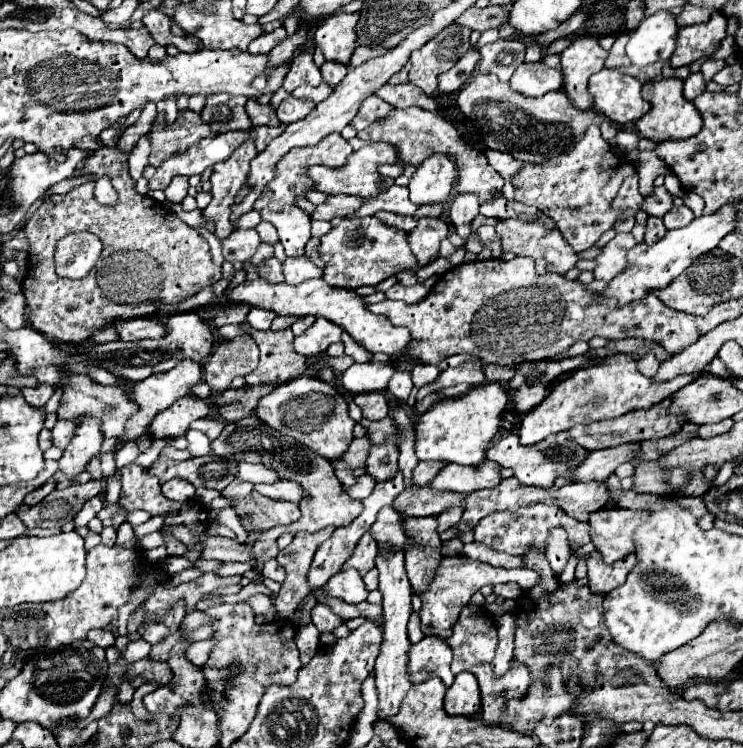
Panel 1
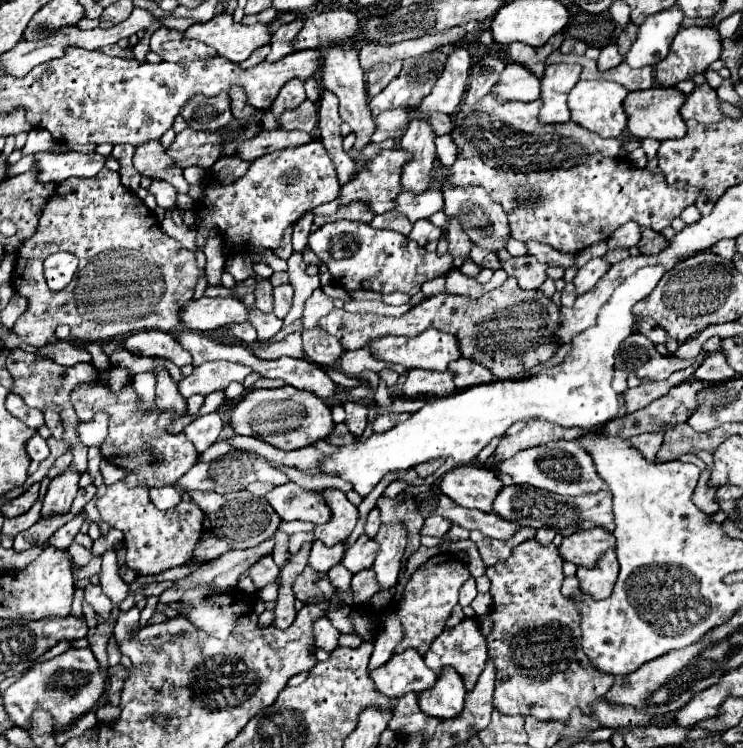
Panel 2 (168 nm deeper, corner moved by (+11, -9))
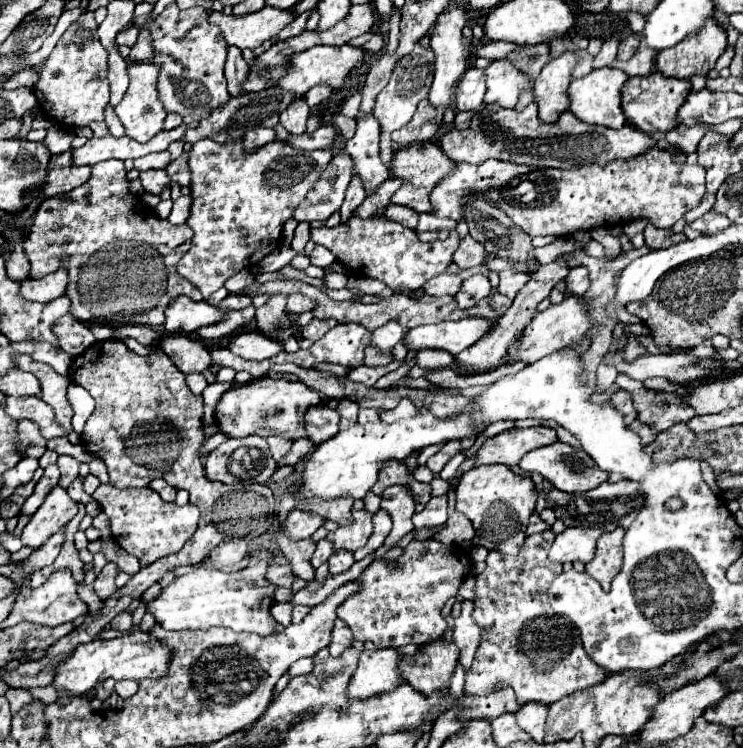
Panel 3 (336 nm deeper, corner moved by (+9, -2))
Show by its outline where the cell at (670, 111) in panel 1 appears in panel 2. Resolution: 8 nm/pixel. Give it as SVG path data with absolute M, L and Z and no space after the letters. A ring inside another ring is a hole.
M652 87L646 91L632 91L624 99L624 109L630 115L628 117L628 131L636 139L680 139L686 133L686 121L680 115L680 107L684 103L684 95L678 89L666 89L666 87Z

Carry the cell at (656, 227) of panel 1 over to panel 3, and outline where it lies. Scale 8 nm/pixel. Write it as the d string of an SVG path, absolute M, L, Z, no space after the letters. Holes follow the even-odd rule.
M650 224L644 230L644 238L646 238L646 246L650 248L670 248L672 244L686 240L684 232L676 234L672 230L658 230L656 226L650 226Z

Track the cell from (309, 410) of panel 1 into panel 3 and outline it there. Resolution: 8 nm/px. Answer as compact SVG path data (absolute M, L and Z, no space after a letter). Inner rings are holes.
M260 378L252 380L244 386L230 388L220 400L214 412L214 418L220 426L220 432L228 438L244 438L244 436L284 436L290 440L304 438L304 414L310 406L322 404L322 398L316 390L308 388L302 382L290 380L272 380Z

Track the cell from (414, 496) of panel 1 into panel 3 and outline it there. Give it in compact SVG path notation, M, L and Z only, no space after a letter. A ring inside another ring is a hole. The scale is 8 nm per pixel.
M532 514L532 516L530 516L530 524L528 524L528 528L526 528L526 534L544 532L544 530L550 530L550 524L546 524L538 514Z

